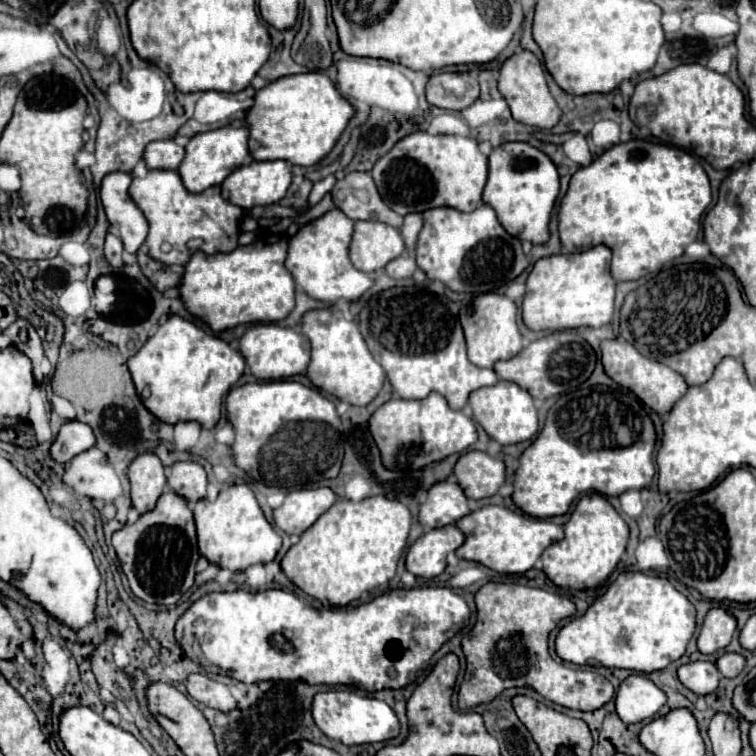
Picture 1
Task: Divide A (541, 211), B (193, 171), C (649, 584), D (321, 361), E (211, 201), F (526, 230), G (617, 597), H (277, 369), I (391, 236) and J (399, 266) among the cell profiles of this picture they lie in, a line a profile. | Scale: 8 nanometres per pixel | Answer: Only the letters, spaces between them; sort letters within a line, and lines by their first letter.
A F
B
C G
D
E
H
I
J

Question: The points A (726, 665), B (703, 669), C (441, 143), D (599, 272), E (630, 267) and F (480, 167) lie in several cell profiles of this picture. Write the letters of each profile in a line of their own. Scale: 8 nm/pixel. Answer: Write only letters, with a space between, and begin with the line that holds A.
A
B
C F
D
E

